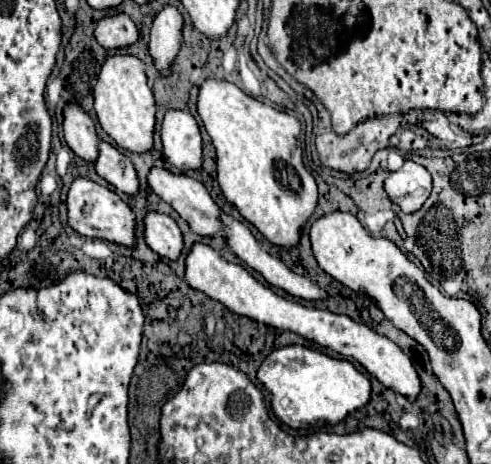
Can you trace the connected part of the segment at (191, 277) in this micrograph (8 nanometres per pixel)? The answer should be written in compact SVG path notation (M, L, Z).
M205 243L191 245L191 249L185 257L185 281L189 287L203 291L205 295L209 295L215 301L221 301L229 311L233 311L237 315L245 315L257 323L265 323L275 329L299 333L301 337L313 341L325 349L341 353L341 357L345 357L345 359L353 359L353 361L361 363L369 371L369 375L377 377L377 381L383 387L391 389L397 395L417 399L421 393L421 379L419 379L411 359L389 337L377 335L367 325L355 323L347 315L335 315L325 309L305 307L297 301L289 301L289 299L275 295L269 287L261 285L243 265L225 261L215 249L211 249Z

